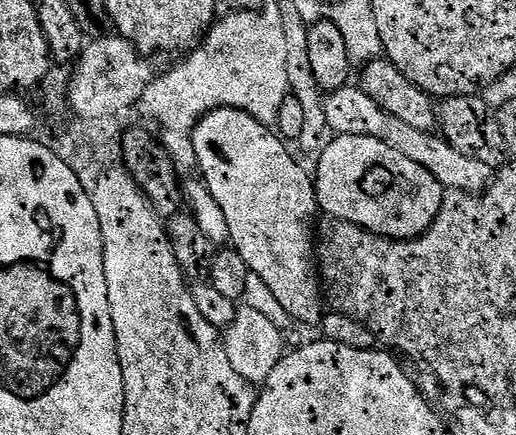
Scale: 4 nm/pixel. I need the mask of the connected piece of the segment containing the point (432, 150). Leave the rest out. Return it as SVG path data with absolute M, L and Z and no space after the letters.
M358 86L349 87L339 93L344 93L344 95L339 95L336 99L324 98L322 100L326 123L334 134L377 137L379 141L383 141L390 148L397 149L411 161L421 164L425 170L436 176L444 188L479 193L488 186L493 175L490 164L481 162L479 159L465 157L464 154L449 147L442 138L417 132L395 115L385 112Z

